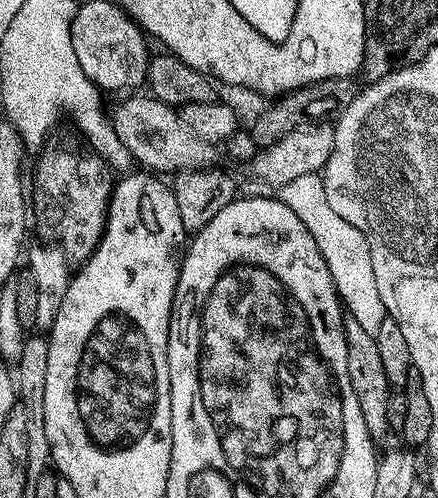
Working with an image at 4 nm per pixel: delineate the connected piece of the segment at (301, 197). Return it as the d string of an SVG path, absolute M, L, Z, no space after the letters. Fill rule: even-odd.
M320 173L302 175L293 179L291 183L279 186L274 196L277 201L283 201L298 219L314 235L314 243L318 243L318 251L322 251L322 259L326 259L326 267L330 267L330 275L334 279L336 294L340 297L340 304L344 306L347 316L353 317L365 331L376 334L378 327L382 327L384 318L384 304L382 295L378 295L378 283L374 280L374 263L370 260L370 243L366 243L366 235L358 231L342 219L330 207L326 200L324 178Z

